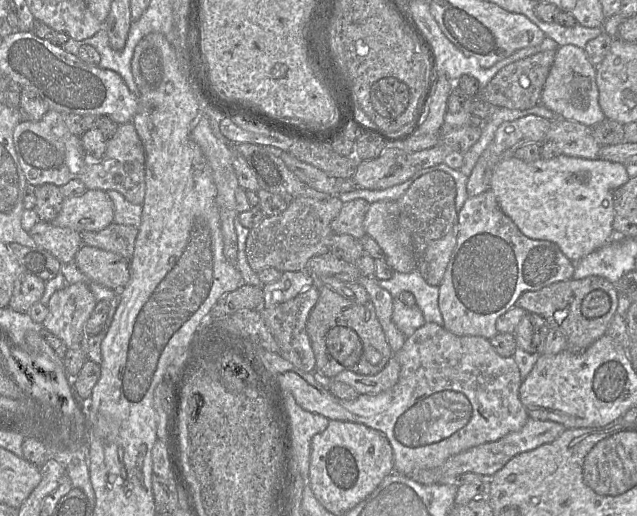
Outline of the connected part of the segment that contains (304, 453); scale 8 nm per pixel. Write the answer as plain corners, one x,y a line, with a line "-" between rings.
283,390
279,398
289,423
291,461
296,463
301,475
308,478
312,438
325,431
330,420
301,408
287,390

